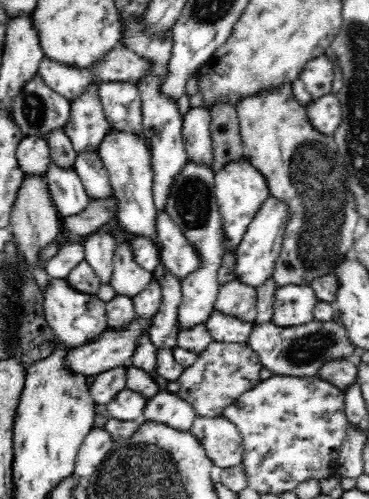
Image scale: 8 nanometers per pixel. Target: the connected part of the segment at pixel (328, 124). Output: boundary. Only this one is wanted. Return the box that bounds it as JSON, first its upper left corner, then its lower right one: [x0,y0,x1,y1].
[306,94,342,138]

